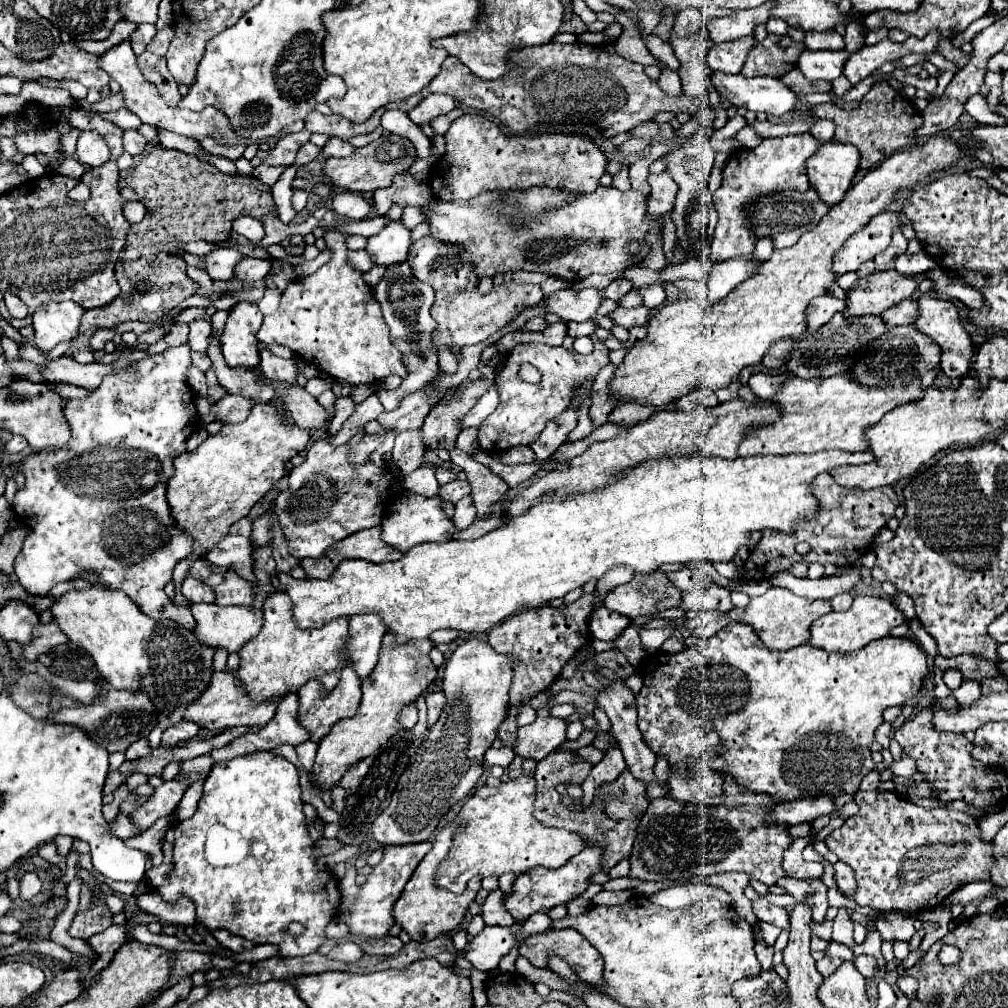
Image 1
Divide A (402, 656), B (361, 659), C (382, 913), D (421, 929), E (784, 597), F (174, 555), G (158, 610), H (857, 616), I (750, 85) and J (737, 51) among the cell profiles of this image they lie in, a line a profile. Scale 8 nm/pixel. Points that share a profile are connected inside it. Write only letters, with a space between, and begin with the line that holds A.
A
B
C
D
E
F G
H
I
J

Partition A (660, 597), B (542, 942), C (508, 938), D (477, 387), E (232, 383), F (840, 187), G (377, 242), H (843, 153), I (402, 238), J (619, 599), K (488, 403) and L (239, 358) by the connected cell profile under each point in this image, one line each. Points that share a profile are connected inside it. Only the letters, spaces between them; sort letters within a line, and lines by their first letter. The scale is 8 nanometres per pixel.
A J
B
C
D
E
F H
G I
K
L

